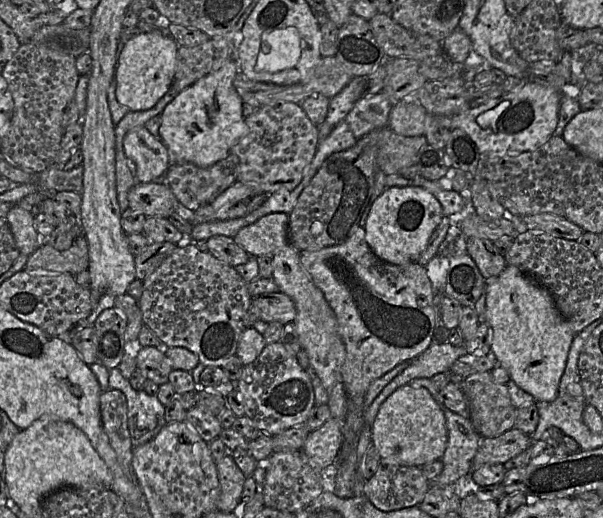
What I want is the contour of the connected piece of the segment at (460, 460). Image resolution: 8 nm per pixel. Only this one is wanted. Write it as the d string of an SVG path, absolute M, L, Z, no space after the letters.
M417 378L412 380L409 384L413 387L423 387L427 389L443 410L446 418L448 443L441 458L441 461L443 462L443 470L441 474L436 479L434 479L437 480L438 484L433 485L455 485L458 489L458 495L460 498L463 498L468 494L477 493L477 484L474 482L471 472L473 459L480 447L481 439L483 438L481 438L481 436L475 431L472 422L468 417L464 417L455 412L452 412L445 406L440 391L434 385L431 379Z

